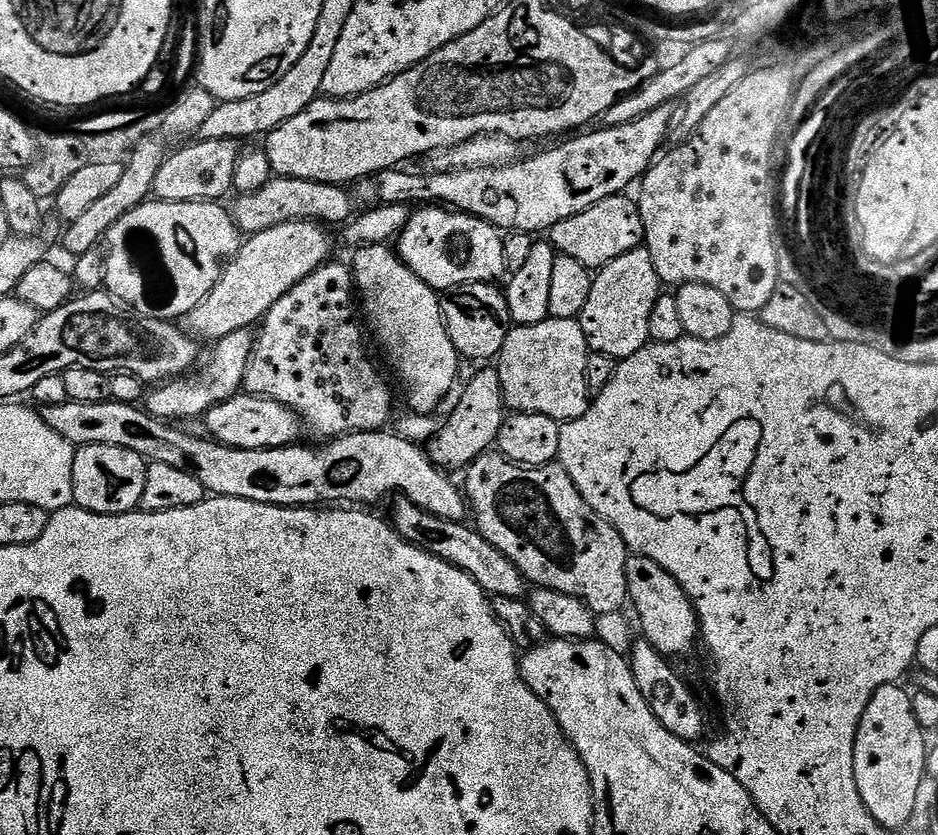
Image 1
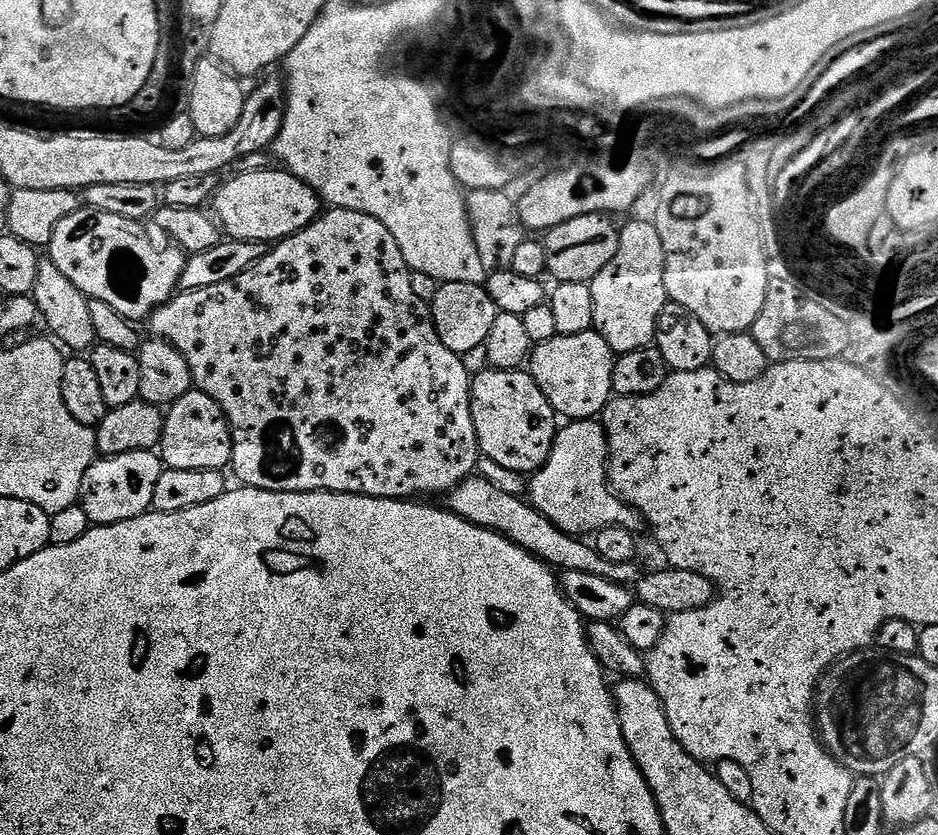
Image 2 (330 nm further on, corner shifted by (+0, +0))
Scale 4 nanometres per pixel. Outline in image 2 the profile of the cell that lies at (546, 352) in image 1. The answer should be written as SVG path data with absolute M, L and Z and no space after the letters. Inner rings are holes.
M583 332L543 340L535 345L530 357L530 371L536 385L546 394L550 406L569 421L590 420L599 417L613 399L612 375L616 356L612 347L599 332Z

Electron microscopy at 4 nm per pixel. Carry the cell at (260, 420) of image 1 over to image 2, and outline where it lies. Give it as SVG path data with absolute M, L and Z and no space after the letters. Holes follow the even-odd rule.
M193 390L167 409L158 455L174 470L224 470L232 463L232 428L224 412L205 392Z

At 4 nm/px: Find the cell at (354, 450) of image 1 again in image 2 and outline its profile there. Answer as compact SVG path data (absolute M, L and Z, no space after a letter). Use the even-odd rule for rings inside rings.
M479 474L469 476L457 488L447 493L446 500L447 507L455 516L461 516L471 524L488 528L491 532L501 532L508 540L513 540L527 552L534 553L553 569L598 574L600 578L610 578L612 582L629 586L635 585L642 575L639 563L627 560L615 564L613 560L607 560L589 541L587 544L587 539L562 531L558 526L554 526L554 522L550 522L550 518L546 518L537 508L532 507L527 499L506 494L506 490L502 490L485 476Z

